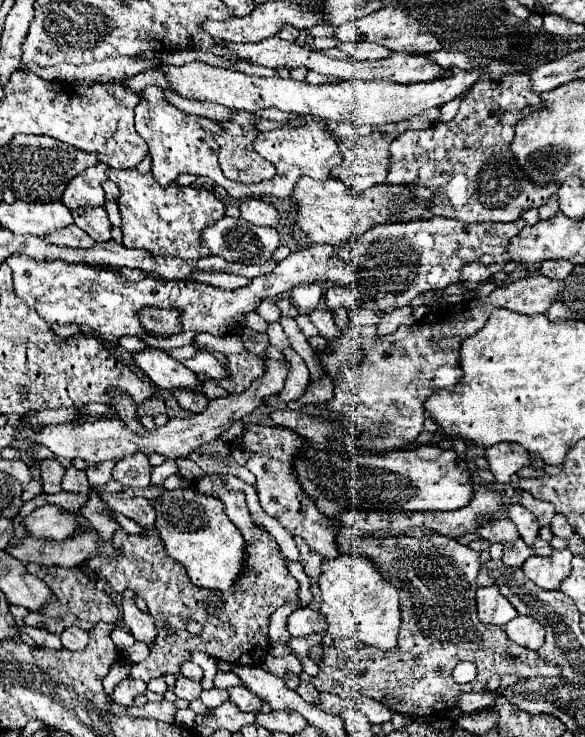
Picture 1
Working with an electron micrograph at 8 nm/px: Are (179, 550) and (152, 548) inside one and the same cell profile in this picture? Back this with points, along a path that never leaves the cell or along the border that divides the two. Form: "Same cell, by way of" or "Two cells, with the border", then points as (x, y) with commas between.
Two cells, with the border (154, 528), (161, 541), (165, 544), (167, 553), (175, 561), (179, 561), (183, 565), (185, 573), (193, 582), (193, 585), (217, 590)

